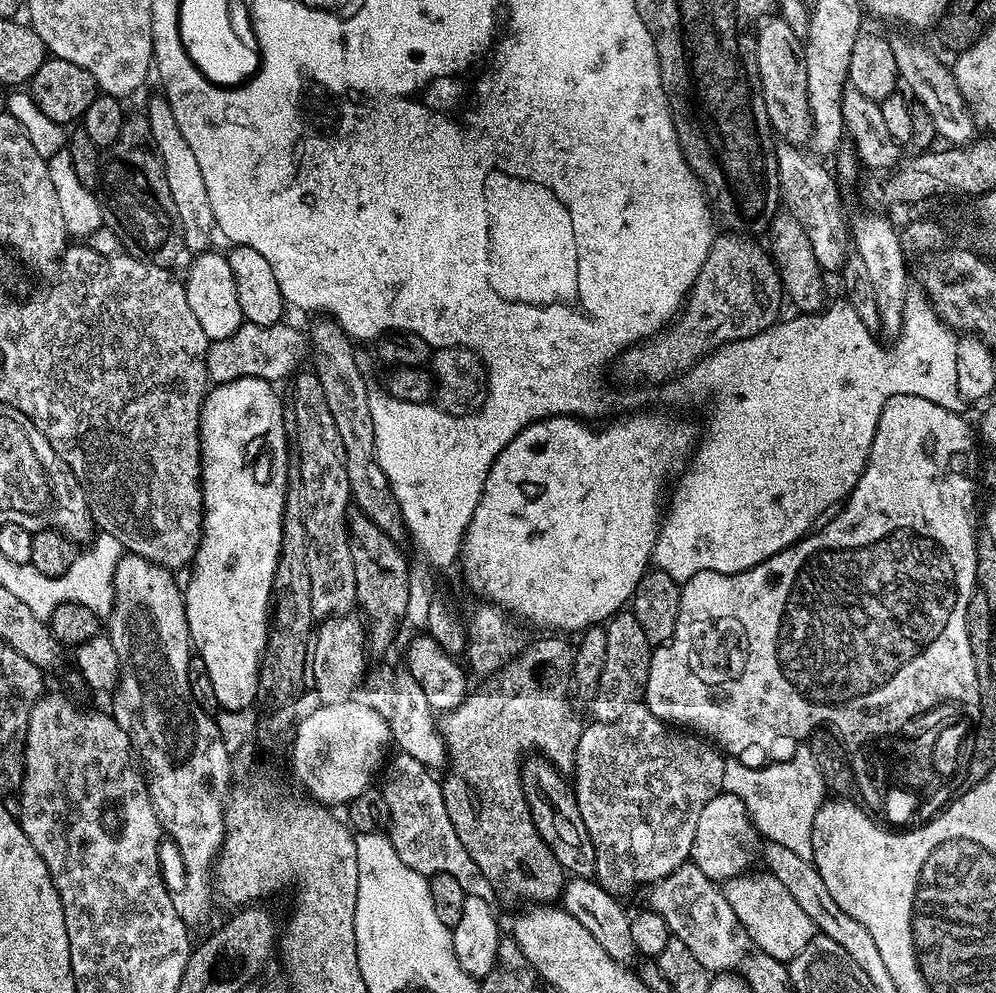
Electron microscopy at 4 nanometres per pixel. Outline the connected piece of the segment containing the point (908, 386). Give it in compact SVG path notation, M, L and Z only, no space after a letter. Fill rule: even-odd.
M918 282L909 283L906 292L906 303L903 306L902 330L893 341L894 349L890 348L884 362L884 372L888 372L888 384L884 384L884 404L898 394L911 394L918 398L929 399L943 409L951 412L963 413L966 401L961 391L958 390L958 368L957 368L957 333L942 323L940 316L932 308L924 288Z

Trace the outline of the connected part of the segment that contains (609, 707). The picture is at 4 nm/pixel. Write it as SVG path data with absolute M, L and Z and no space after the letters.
M630 610L617 612L611 620L607 621L604 633L606 662L602 666L602 678L598 678L594 689L596 697L592 700L592 712L596 720L613 720L626 714L631 704L641 703L650 674L654 646L648 641L638 618L634 618Z

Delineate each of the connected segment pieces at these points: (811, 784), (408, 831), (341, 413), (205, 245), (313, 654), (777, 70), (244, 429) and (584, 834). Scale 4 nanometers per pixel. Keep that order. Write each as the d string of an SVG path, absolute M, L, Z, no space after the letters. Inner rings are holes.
M807 746L797 748L788 760L779 760L777 764L763 764L760 768L746 766L738 758L725 759L722 789L742 798L751 819L754 819L754 814L810 818L826 799L826 785L818 770L818 762L814 762L814 754Z
M397 751L395 755L383 769L382 791L388 807L386 834L392 840L394 850L398 850L398 858L402 858L410 870L418 870L429 878L436 872L450 874L450 878L462 886L465 896L495 901L498 896L496 889L486 874L474 866L474 858L466 854L466 846L462 846L462 842L458 842L458 834L454 834L450 814L446 814L444 789L441 781L432 777L435 776L433 769L422 766L418 758L410 758L410 754L405 752Z
M338 326L332 328L316 328L310 332L310 352L316 355L314 371L322 382L322 390L326 393L326 406L330 406L330 414L334 418L334 426L338 426L338 435L342 437L342 446L346 446L346 478L350 478L352 500L355 507L363 512L368 519L375 522L381 530L394 540L400 540L407 535L407 528L402 518L401 508L389 490L388 479L382 474L382 466L376 461L376 447L374 446L374 420L370 418L370 385L364 381L360 373L360 364L356 361L356 352L352 337L347 336Z
M167 95L152 96L148 100L148 109L146 109L148 125L152 131L152 144L157 156L164 163L166 170L166 182L170 186L170 194L174 197L174 206L178 209L178 218L182 222L182 234L184 235L184 247L192 254L199 254L209 251L213 247L212 232L217 231L214 210L210 206L210 194L206 194L206 182L202 178L202 170L198 167L198 160L186 146L186 138L182 138L182 130L178 130L178 122L174 118L174 110L168 105Z
M355 615L329 616L315 629L310 644L310 684L316 687L316 696L321 705L340 703L349 699L361 683L366 672L365 625L355 620Z
M769 14L754 28L756 65L760 75L760 89L766 106L771 131L783 143L804 146L809 143L812 131L812 111L808 101L806 66L802 40L796 37L797 29L784 21L779 14Z
M234 378L234 382L226 382L209 387L200 411L200 489L204 499L204 525L200 535L200 545L196 551L196 559L191 565L192 577L188 580L188 588L183 589L184 609L188 623L188 638L195 655L206 662L206 670L210 673L210 683L214 685L214 695L218 698L221 709L242 710L256 704L256 687L260 672L260 659L268 641L268 626L270 623L270 605L272 603L272 583L274 570L278 566L278 554L282 546L282 522L284 521L284 503L288 501L288 460L290 464L290 428L286 423L286 404L280 401L275 392L273 381L262 378Z
M527 761L521 769L523 792L531 806L535 828L569 875L593 877L596 870L596 855L586 824L580 817L575 791L569 781L567 784L567 777L555 765L537 761L530 763Z

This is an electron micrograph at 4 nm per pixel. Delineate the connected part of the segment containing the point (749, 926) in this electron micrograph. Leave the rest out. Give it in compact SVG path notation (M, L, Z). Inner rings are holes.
M771 874L752 875L735 876L732 880L723 881L726 902L730 902L730 910L738 914L738 922L742 922L746 934L750 934L750 938L762 951L775 960L790 961L806 950L809 942L818 935L814 922L810 922L802 906L794 902L790 890L786 890L778 878Z

